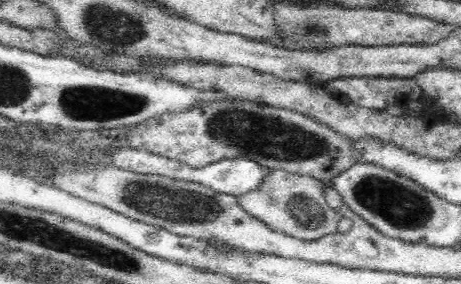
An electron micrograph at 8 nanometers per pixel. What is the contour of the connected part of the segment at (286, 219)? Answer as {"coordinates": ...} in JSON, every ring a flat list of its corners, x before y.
{"coordinates":[[269,169,257,189,235,196,237,204,247,213,266,223,273,231,279,231,300,240,315,241,330,233,337,233,337,225,343,219,342,210,331,209,323,196,323,182,307,174,289,173,286,169]]}

